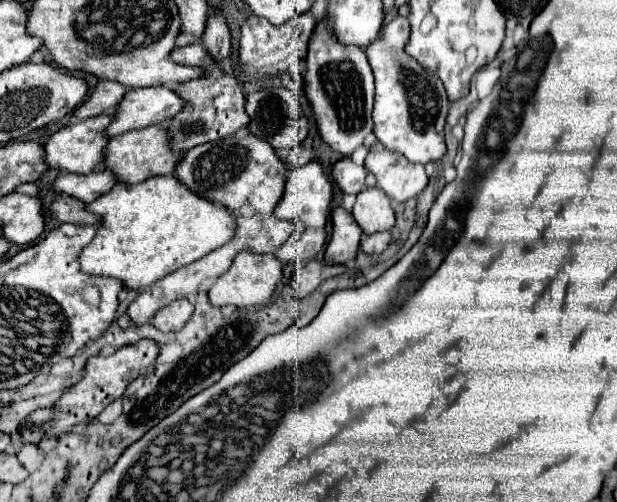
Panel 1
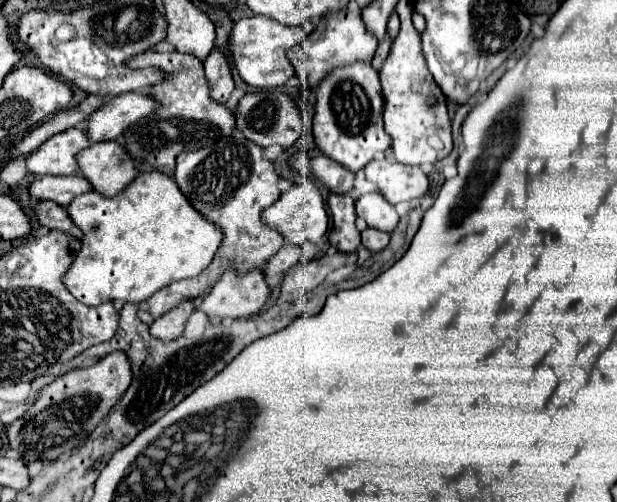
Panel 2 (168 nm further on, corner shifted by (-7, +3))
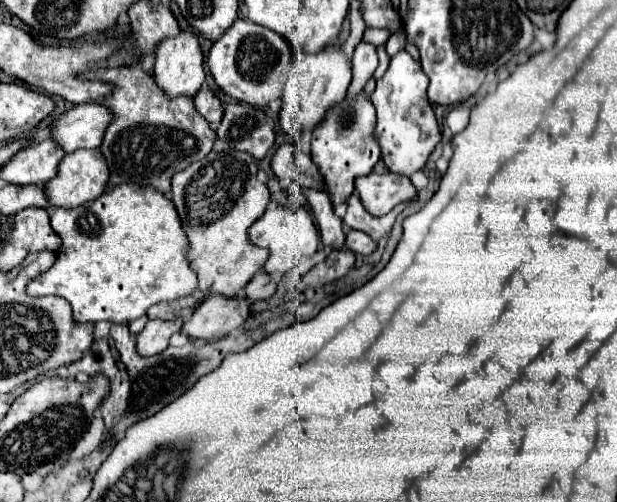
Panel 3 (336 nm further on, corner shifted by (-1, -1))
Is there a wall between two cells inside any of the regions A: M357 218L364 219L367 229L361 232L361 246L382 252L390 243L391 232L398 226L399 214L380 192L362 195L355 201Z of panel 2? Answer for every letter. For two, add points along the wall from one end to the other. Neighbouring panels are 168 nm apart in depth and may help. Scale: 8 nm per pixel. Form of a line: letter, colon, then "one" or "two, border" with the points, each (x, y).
A: two, border (367, 227), (379, 228), (390, 233)

